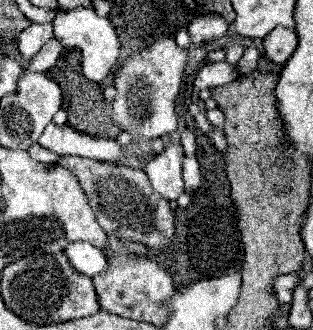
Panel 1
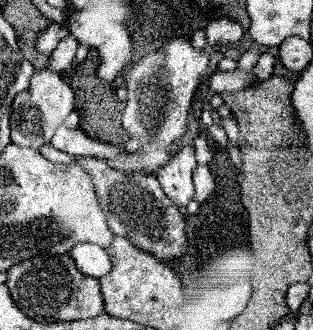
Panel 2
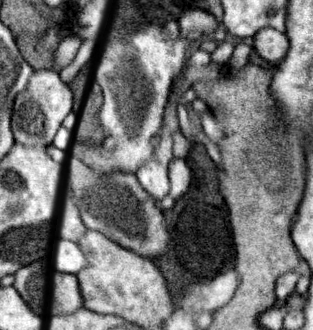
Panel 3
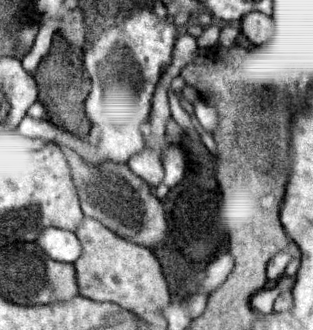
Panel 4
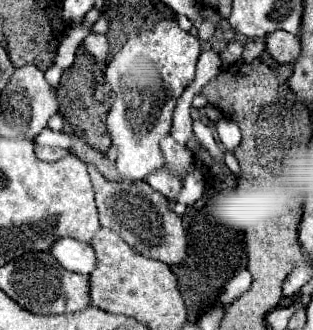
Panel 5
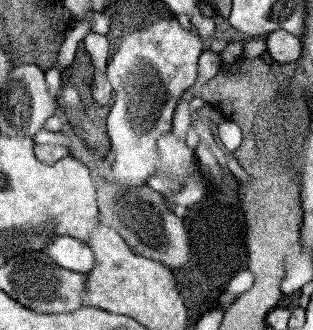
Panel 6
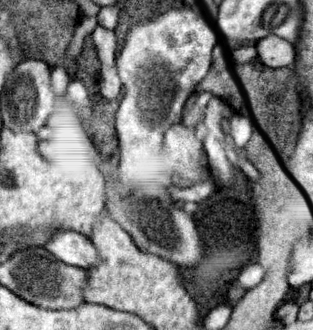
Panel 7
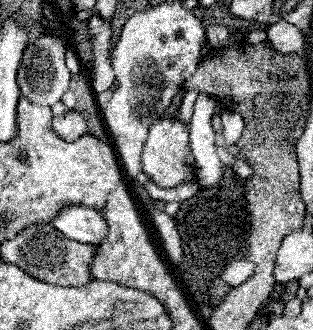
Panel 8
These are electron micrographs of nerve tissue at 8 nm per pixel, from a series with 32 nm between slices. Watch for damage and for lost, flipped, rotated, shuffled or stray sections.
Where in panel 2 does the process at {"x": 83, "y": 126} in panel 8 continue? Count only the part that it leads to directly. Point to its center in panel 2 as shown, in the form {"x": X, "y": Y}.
{"x": 52, "y": 155}

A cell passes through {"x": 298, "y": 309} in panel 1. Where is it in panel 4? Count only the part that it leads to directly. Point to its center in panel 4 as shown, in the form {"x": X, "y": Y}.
{"x": 285, "y": 301}

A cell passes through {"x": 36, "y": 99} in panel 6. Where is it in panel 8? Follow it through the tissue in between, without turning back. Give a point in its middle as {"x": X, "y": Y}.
{"x": 44, "y": 76}

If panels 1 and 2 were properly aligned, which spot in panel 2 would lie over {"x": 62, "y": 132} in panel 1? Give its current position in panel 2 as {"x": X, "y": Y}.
{"x": 74, "y": 134}

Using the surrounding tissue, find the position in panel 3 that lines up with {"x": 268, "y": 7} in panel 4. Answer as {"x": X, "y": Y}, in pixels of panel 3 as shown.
{"x": 281, "y": 25}

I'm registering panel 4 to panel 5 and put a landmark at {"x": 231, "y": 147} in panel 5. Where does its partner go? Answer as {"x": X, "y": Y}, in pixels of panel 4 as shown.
{"x": 210, "y": 130}

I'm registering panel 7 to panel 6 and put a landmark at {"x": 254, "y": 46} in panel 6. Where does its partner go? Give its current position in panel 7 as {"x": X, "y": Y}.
{"x": 243, "y": 53}

